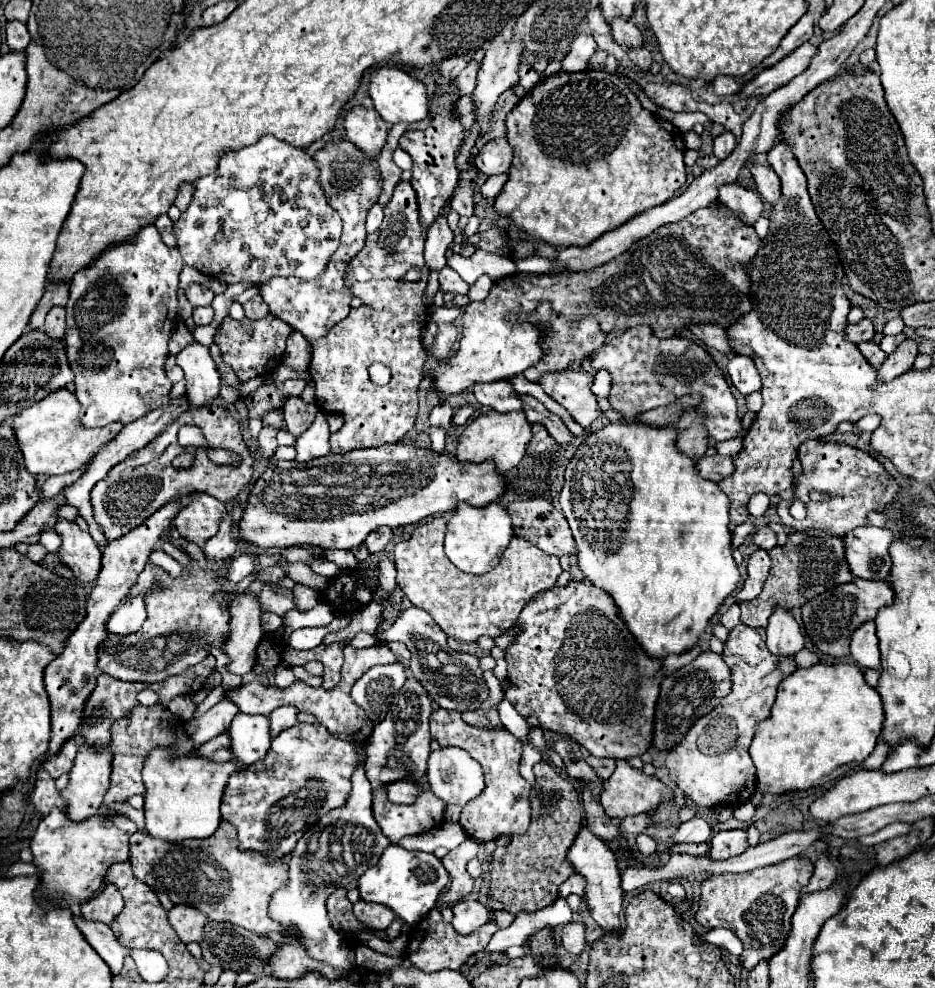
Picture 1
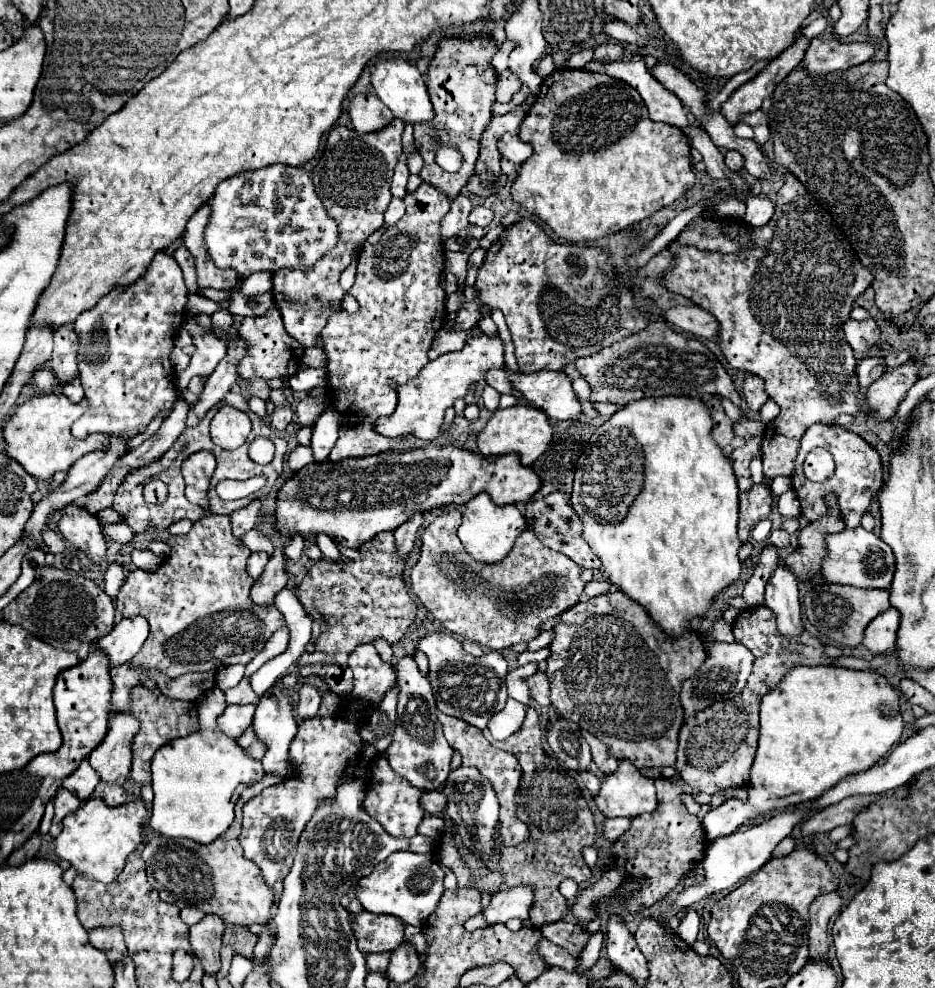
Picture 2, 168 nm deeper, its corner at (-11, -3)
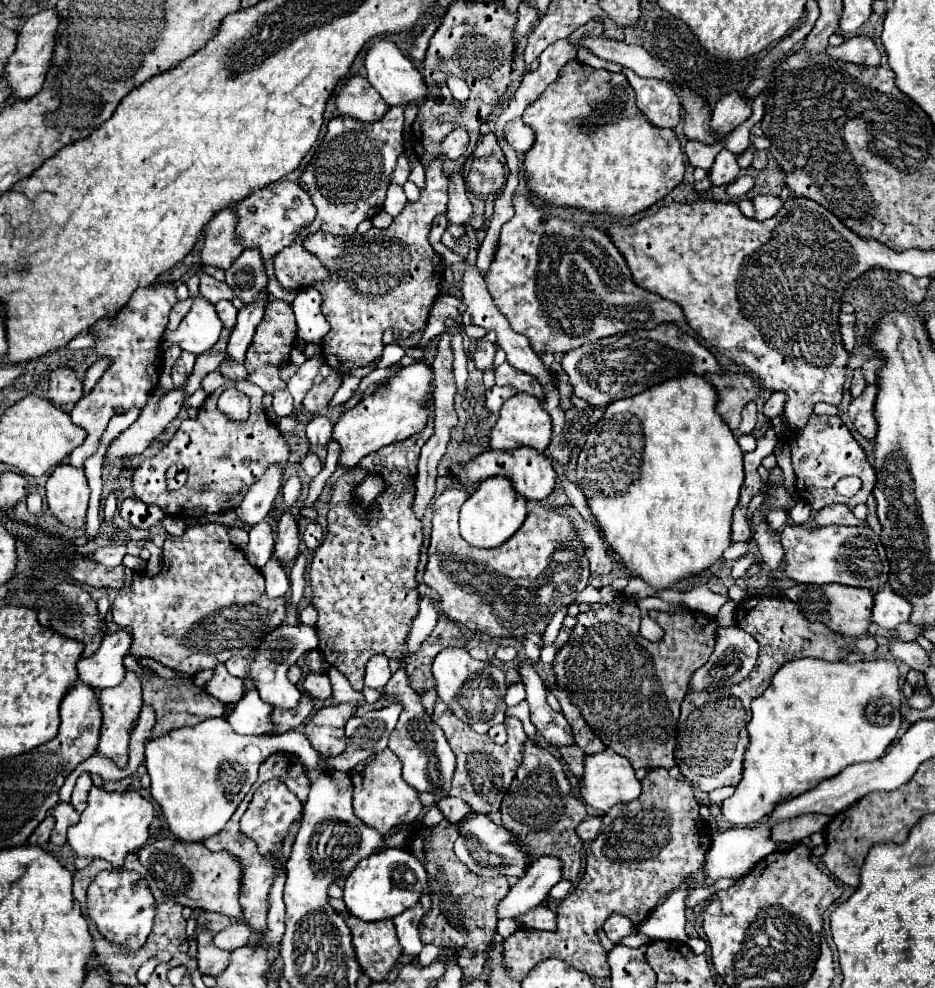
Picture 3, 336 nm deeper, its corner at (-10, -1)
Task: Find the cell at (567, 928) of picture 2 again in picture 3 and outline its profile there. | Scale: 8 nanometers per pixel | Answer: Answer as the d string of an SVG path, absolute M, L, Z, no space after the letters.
M538 905L536 909L520 915L518 921L524 927L532 927L532 929L540 929L540 931L552 931L552 929L556 929L556 915L554 915L554 911L550 911L544 905Z

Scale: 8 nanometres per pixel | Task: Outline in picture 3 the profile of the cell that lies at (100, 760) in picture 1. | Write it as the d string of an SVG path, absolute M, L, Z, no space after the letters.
M132 671L126 673L124 683L120 683L118 687L110 687L110 689L102 689L98 693L100 703L102 703L102 711L104 711L104 723L102 723L102 731L100 731L100 743L98 743L98 753L112 759L120 769L124 769L128 765L128 743L130 743L130 731L132 725L138 723L140 719L140 709L142 709L142 689L140 689L140 677Z

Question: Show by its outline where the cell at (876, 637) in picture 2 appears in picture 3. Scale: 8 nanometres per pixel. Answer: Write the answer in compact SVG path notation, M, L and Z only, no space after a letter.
M890 587L880 589L874 595L874 609L872 609L872 621L888 631L896 629L902 621L908 621L910 617L910 605L900 595L892 593Z

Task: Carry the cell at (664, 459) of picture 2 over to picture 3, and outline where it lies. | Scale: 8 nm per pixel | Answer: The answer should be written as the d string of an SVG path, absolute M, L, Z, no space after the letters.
M680 377L680 381L664 381L664 385L656 385L656 389L648 389L630 399L620 399L612 403L610 407L606 407L602 419L588 433L586 443L578 455L578 465L576 465L576 485L582 489L588 501L588 509L598 523L598 531L602 533L602 541L608 547L608 553L620 559L622 569L626 573L630 573L632 577L640 577L642 581L652 585L656 591L670 589L684 577L700 575L702 571L710 569L718 559L722 559L724 549L732 545L730 523L732 523L732 511L740 499L742 481L744 481L742 451L734 439L734 433L720 421L720 415L716 413L716 391L712 389L712 385L708 385L704 377Z

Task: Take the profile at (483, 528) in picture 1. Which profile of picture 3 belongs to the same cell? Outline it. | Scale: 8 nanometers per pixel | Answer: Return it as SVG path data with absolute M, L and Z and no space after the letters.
M490 477L480 483L478 489L464 501L460 509L460 535L474 547L492 549L508 541L522 525L526 517L526 499L512 493L512 485L508 485L506 477Z

